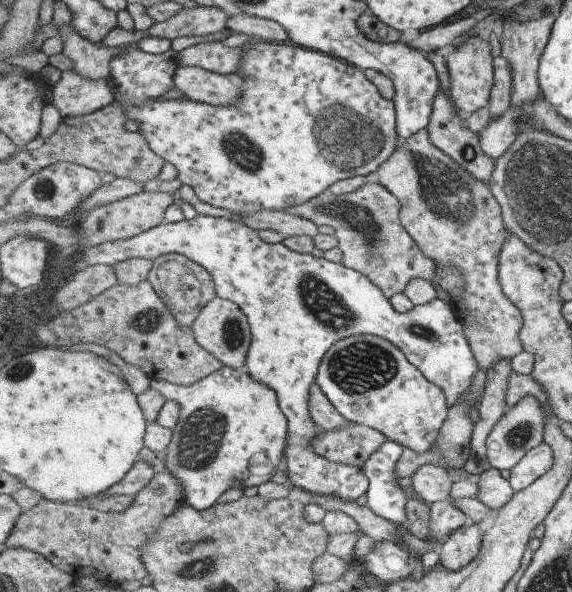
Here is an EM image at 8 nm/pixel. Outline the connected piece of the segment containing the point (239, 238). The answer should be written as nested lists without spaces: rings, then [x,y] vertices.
[[[198,214],[195,220],[185,220],[175,224],[164,223],[141,234],[137,234],[137,236],[131,237],[130,239],[109,241],[108,243],[101,243],[96,247],[87,247],[80,254],[81,262],[79,262],[79,268],[89,265],[116,266],[127,259],[134,259],[137,257],[144,259],[155,259],[163,256],[163,254],[169,254],[169,252],[186,255],[191,260],[196,261],[200,266],[203,266],[203,268],[205,268],[205,270],[213,276],[213,280],[215,280],[217,297],[235,302],[235,304],[237,304],[237,306],[245,312],[245,316],[248,317],[249,324],[252,326],[253,332],[251,348],[249,348],[248,359],[245,362],[245,370],[248,372],[249,376],[253,378],[253,380],[259,380],[261,384],[265,384],[265,386],[269,386],[273,392],[277,392],[277,396],[280,400],[280,408],[284,410],[284,414],[288,417],[288,440],[285,448],[286,475],[293,486],[306,491],[309,495],[317,494],[317,496],[341,496],[343,500],[358,502],[358,500],[361,499],[361,496],[364,496],[370,490],[369,478],[364,474],[364,470],[362,468],[359,468],[359,466],[352,466],[351,464],[333,462],[333,460],[325,458],[325,456],[319,456],[319,454],[315,452],[315,448],[313,448],[313,442],[315,442],[315,440],[323,434],[324,430],[317,425],[315,420],[313,420],[312,410],[309,409],[309,406],[311,406],[312,403],[312,388],[313,384],[316,383],[324,357],[328,355],[329,350],[333,347],[333,344],[336,344],[339,340],[359,334],[376,335],[393,342],[393,344],[395,344],[405,354],[405,356],[408,357],[408,360],[412,362],[412,365],[415,365],[416,368],[419,368],[421,372],[424,373],[424,376],[427,377],[429,381],[432,381],[433,384],[437,384],[440,388],[445,390],[445,393],[448,394],[449,398],[449,407],[453,406],[453,404],[457,404],[457,400],[460,400],[461,396],[465,395],[467,388],[469,388],[469,386],[473,383],[473,378],[475,378],[477,372],[481,371],[479,366],[477,366],[477,360],[475,354],[473,353],[472,346],[469,345],[468,338],[465,336],[464,324],[461,324],[460,318],[457,316],[456,312],[453,312],[453,308],[451,308],[449,303],[445,303],[443,300],[437,299],[433,300],[431,304],[425,304],[425,306],[414,305],[411,312],[401,314],[396,312],[396,309],[392,306],[392,302],[383,292],[381,292],[381,288],[373,284],[373,282],[369,280],[365,274],[361,274],[358,270],[348,268],[342,263],[329,261],[326,257],[317,258],[317,256],[313,256],[313,254],[295,252],[292,249],[287,248],[284,243],[267,244],[267,242],[261,240],[261,236],[257,234],[257,230],[255,228],[251,228],[249,224],[241,224],[241,222],[227,220],[225,218]]]

